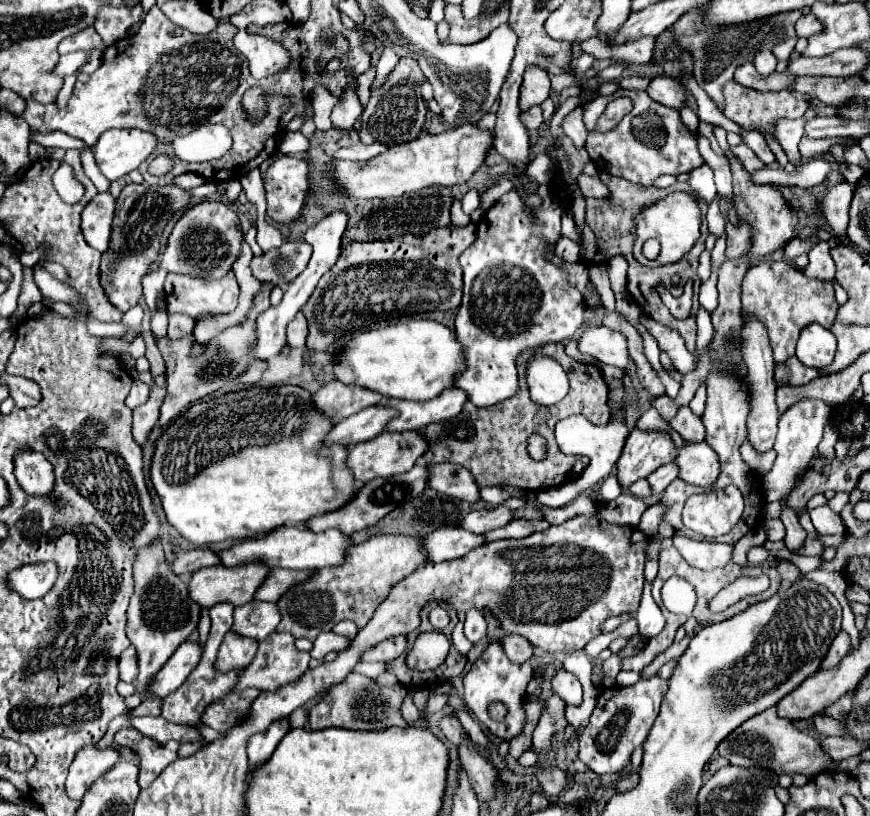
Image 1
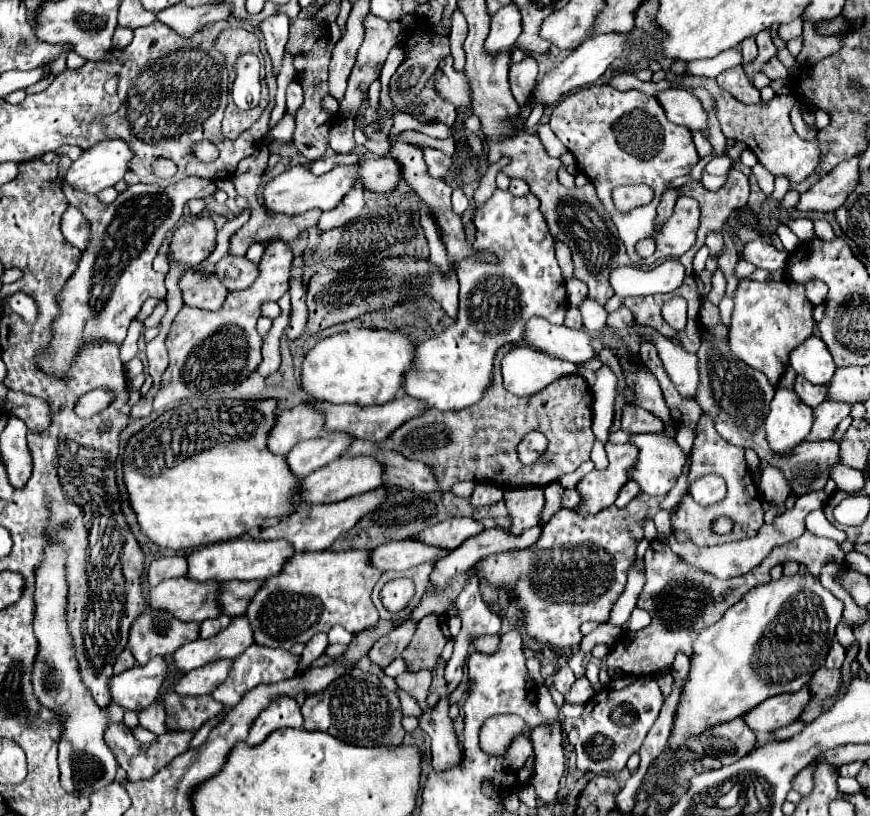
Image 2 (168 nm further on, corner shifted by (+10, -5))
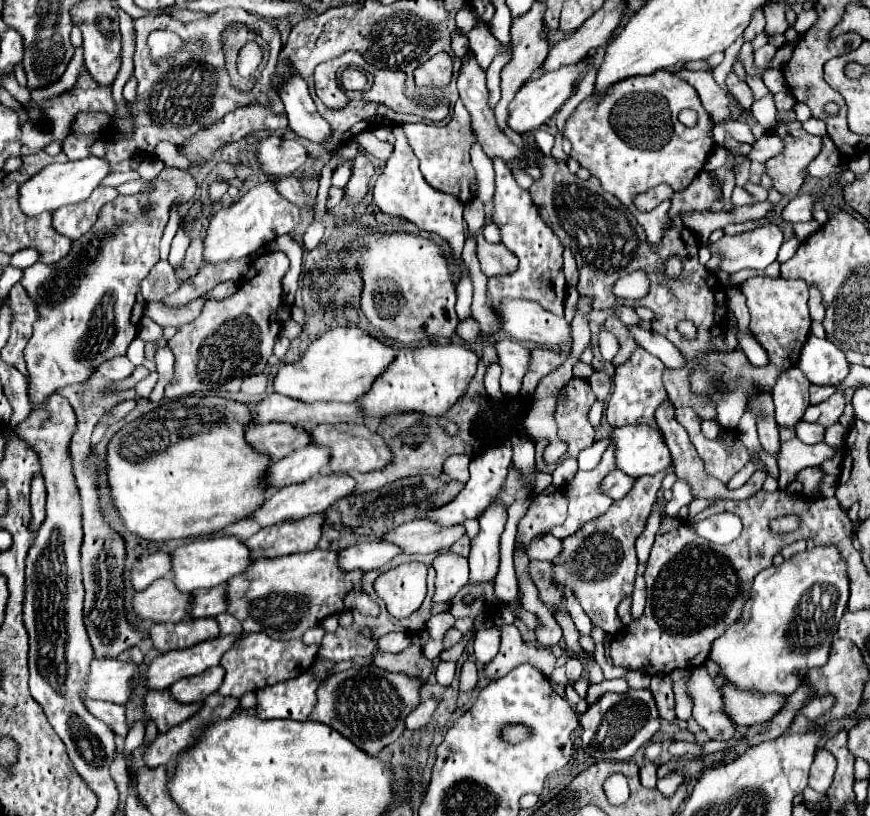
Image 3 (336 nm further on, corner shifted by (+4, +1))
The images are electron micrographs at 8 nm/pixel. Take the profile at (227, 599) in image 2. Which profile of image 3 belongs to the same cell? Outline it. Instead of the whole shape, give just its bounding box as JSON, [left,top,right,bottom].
[190,585,226,617]

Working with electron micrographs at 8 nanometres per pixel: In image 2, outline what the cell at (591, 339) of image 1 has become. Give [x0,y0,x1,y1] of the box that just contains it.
[524,317,596,363]

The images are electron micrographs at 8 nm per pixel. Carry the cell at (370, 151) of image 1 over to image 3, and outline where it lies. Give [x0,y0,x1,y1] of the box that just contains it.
[332,161,350,187]

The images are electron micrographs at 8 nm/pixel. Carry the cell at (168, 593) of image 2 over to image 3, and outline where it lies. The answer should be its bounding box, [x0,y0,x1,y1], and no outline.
[132,579,190,623]

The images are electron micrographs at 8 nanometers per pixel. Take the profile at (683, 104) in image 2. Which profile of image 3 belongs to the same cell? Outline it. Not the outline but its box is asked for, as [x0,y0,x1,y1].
[726,121,756,145]

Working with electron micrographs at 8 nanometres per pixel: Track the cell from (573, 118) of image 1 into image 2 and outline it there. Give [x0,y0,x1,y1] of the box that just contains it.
[538,123,568,157]

